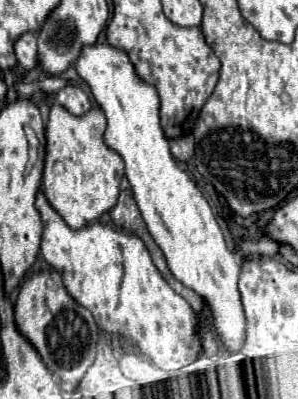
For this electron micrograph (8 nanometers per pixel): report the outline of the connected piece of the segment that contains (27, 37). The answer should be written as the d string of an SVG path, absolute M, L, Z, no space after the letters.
M25 33L17 43L15 43L15 53L17 61L23 69L35 69L39 65L39 55L37 55L37 39L33 33Z

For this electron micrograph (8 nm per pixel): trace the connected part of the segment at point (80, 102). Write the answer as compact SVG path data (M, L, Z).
M67 85L57 93L57 101L59 105L63 105L69 113L73 115L83 115L91 109L91 101L87 97L87 93L75 85Z

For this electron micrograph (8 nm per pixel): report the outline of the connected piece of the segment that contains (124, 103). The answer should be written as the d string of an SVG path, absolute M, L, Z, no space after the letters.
M109 43L83 47L75 69L107 117L105 143L123 157L137 207L151 237L161 247L173 277L203 297L213 313L215 333L231 353L237 353L245 335L245 317L237 291L241 259L227 249L207 199L169 153L169 141L159 123L161 103L157 89L137 75L135 65L123 49Z

